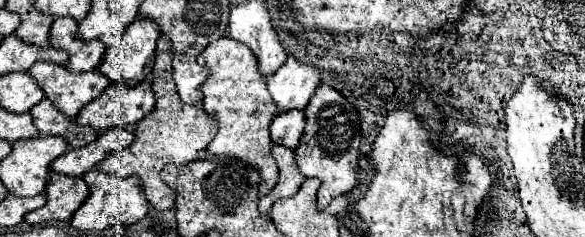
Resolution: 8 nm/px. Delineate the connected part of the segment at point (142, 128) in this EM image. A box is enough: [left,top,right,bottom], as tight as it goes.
[97,38,217,210]

